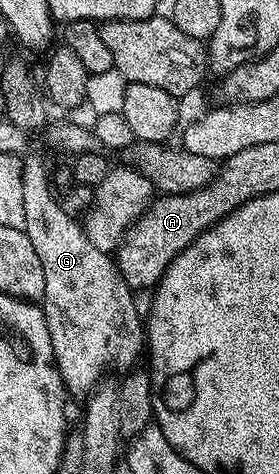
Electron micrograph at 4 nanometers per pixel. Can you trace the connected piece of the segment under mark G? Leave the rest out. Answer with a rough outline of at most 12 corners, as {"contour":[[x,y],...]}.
{"contour":[[21,162],[24,223],[67,394],[144,349],[135,290]]}

